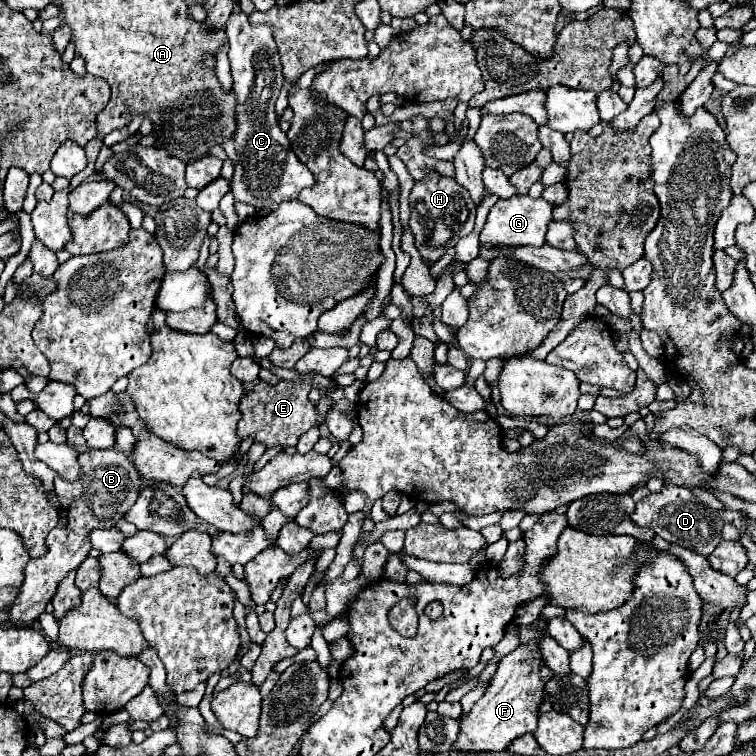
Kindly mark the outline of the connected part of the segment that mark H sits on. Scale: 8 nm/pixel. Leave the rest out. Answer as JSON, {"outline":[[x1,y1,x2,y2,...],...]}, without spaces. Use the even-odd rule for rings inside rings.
{"outline":[[436,172,428,174,426,180,414,184,412,192,410,192,410,220,408,220,408,226,414,234,414,246,418,248,422,260,426,262,438,262,446,250,442,248,432,248,430,246,430,240,426,238,426,222,428,220,444,220,444,222,452,222,452,224,458,224,458,230,452,234,452,238,448,240,446,248,452,248,456,246,456,242,462,238,462,236,468,236,472,230,474,230,474,218,476,218,476,204,472,202,472,198,468,196,466,188,462,188,454,178,446,178,446,176,438,176]]}

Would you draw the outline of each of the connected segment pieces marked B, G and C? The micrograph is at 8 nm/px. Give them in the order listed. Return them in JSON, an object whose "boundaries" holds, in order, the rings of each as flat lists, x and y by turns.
{"boundaries":[[[120,448,110,450,86,450,80,454,80,476,72,482,64,480,56,474,54,492,60,504,60,520,54,530,46,538,48,554,44,558,30,560,26,566,26,578,22,590,8,610,10,618,16,622,32,624,40,612,44,612,46,604,56,594,60,580,72,570,76,570,88,556,92,544,88,540,90,532,96,528,114,528,120,518,126,516,128,508,132,508,136,496,140,496,140,488,144,486,140,474,134,464]],[[516,196,510,200,498,200,486,218,480,232,480,248,518,248,518,246,542,246,548,224,552,222,552,206,544,198]],[[244,12,230,14,226,24,226,34,230,40,230,68,234,86,232,90,238,96,236,106,236,152,238,162,234,164,234,180,232,194,236,200,246,202,254,208,270,208,274,210,280,202,296,200,302,188,310,188,316,184,314,174,296,158,290,148,286,134,278,128,274,102,284,84,282,78,282,62,278,56,276,42,272,38,270,24,250,24]]]}

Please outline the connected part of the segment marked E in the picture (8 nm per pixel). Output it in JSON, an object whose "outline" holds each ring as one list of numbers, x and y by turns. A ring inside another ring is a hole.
{"outline":[[282,380,276,386,270,386,266,382,258,382,254,390,250,390,242,402,240,412,242,420,238,422,238,434,240,438,254,436,256,442,264,442,268,448,272,446,296,446,300,436,308,432,310,428,318,428,322,424,322,416,318,414,316,406,308,400,308,392,312,390,312,384,306,380]]}

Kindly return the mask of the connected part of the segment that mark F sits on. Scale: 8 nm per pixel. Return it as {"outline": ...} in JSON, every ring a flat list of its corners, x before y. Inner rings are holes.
{"outline":[[538,618,530,628,538,630,540,636,530,642,520,642,520,646,514,652,510,652,510,656,504,656,500,660,498,670,496,670,494,678,490,680,490,686,486,688,484,696,474,704,470,714,460,718,460,734,458,734,458,740,454,742,454,750,458,750,458,752,502,752,502,750,508,750,508,746,516,738,536,730,538,708,544,702,544,680,540,678,540,668,544,666,544,660,542,660,542,652,540,652,540,638,544,636,546,622,548,622,548,618]]}

